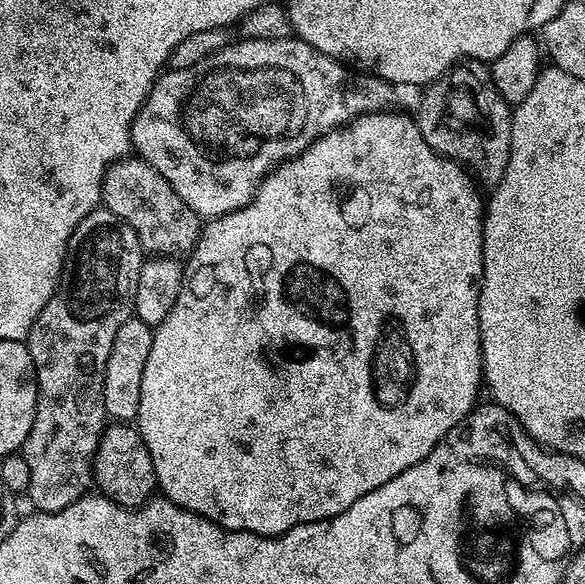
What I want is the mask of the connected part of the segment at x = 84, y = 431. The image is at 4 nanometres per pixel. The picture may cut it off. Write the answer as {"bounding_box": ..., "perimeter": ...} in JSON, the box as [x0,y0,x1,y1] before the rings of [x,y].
{"bounding_box":[20,206,144,512],"perimeter":[[[104,206],[94,208],[75,226],[66,243],[64,271],[54,289],[52,298],[34,319],[28,337],[34,368],[38,371],[38,401],[32,430],[20,452],[25,456],[30,471],[26,494],[35,502],[37,511],[59,512],[64,506],[72,506],[92,488],[94,452],[105,430],[108,417],[104,406],[104,374],[108,366],[108,354],[116,340],[116,330],[134,316],[136,286],[140,282],[140,270],[144,263],[144,249],[136,230],[128,226],[116,214]]]}

